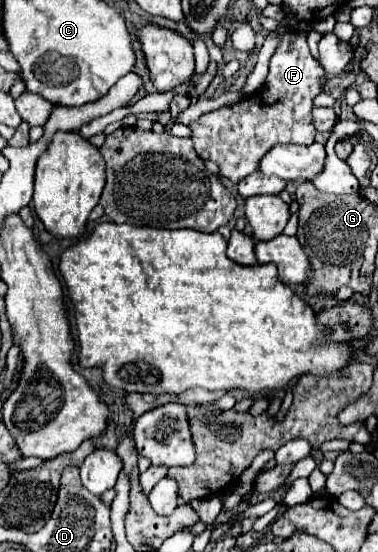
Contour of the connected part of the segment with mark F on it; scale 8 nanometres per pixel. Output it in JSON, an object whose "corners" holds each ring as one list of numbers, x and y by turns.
{"corners":[[289,30,281,34,281,42,269,60,269,76,261,92,213,112,203,114,189,124,195,152,203,160,213,160,225,178,239,182,259,170,259,160,277,142,313,144,315,128,311,122,313,98,325,84,325,70,311,56,305,34]]}

